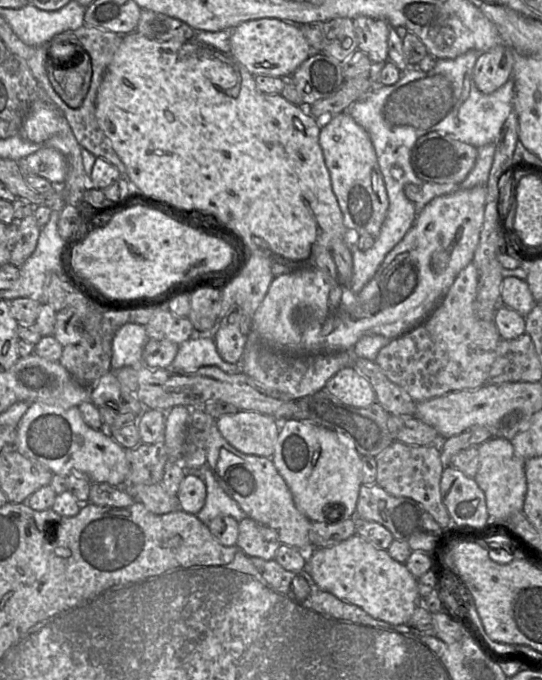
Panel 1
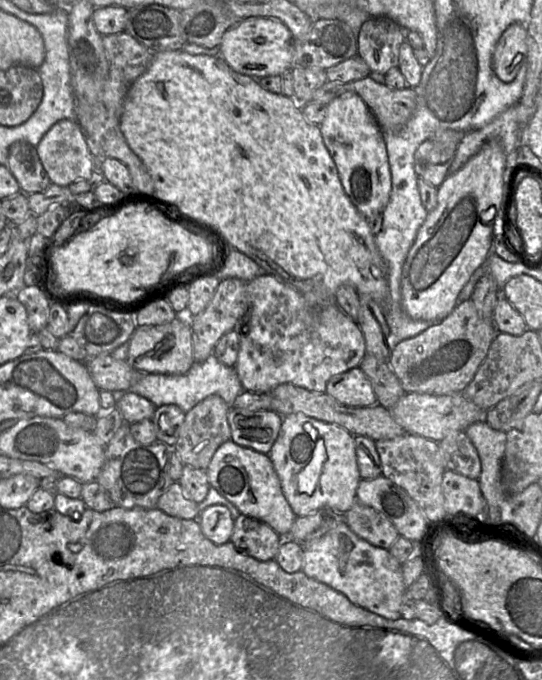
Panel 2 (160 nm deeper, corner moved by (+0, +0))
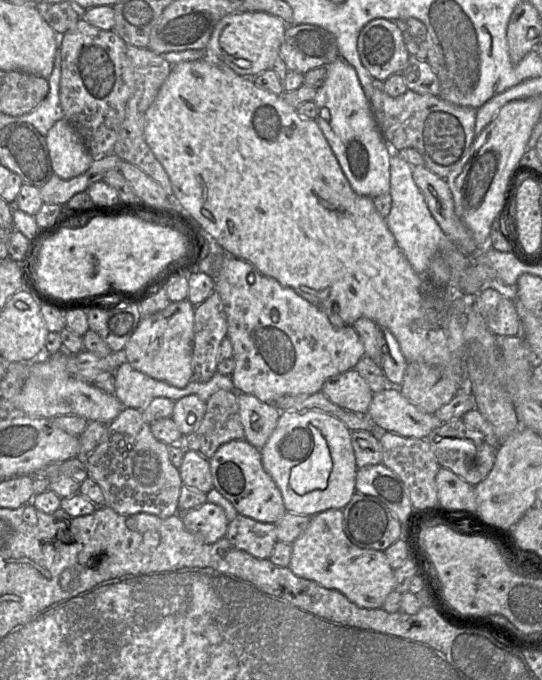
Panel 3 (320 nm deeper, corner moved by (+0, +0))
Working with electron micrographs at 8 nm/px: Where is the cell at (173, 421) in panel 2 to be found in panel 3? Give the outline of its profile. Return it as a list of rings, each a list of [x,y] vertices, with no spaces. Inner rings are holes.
[[[188,395],[175,401],[172,420],[179,431],[187,436],[201,424],[206,412],[206,402],[196,395]]]

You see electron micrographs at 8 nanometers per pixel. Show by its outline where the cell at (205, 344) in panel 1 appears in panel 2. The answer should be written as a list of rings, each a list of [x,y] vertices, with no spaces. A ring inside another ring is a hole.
[[[215,354],[203,362],[194,362],[187,373],[182,375],[137,373],[137,381],[131,386],[133,392],[147,398],[155,407],[176,405],[185,413],[209,396],[220,396],[229,406],[244,391],[235,367],[228,367],[218,361]]]

